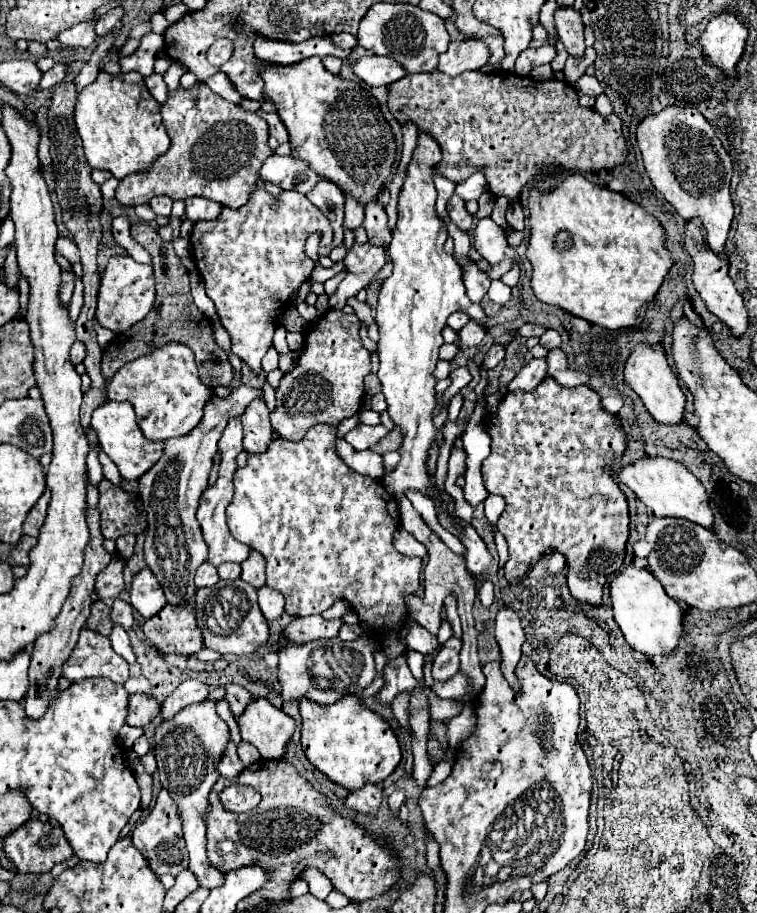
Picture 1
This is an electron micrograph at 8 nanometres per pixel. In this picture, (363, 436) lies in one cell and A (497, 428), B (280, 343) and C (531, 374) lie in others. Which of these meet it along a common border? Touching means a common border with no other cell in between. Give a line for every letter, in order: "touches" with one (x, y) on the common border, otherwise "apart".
A: apart
B: apart
C: apart

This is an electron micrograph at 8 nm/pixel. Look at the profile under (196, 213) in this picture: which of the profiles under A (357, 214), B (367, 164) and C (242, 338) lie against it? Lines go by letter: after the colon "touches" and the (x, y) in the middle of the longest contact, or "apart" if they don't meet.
A: apart
B: apart
C: touches (210, 220)

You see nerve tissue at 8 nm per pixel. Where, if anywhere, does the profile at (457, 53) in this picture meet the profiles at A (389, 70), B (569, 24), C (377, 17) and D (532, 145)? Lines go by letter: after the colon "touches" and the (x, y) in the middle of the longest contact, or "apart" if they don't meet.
A: apart
B: apart
C: touches (441, 54)
D: touches (456, 75)

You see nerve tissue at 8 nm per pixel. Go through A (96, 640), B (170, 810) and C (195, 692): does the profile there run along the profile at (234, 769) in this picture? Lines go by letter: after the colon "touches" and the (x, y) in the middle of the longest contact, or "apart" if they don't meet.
A: apart
B: apart
C: apart

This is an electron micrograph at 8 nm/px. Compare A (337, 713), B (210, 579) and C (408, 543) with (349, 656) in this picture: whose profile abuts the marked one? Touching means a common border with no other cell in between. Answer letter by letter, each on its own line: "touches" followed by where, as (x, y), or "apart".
A: touches (330, 703)
B: apart
C: apart

